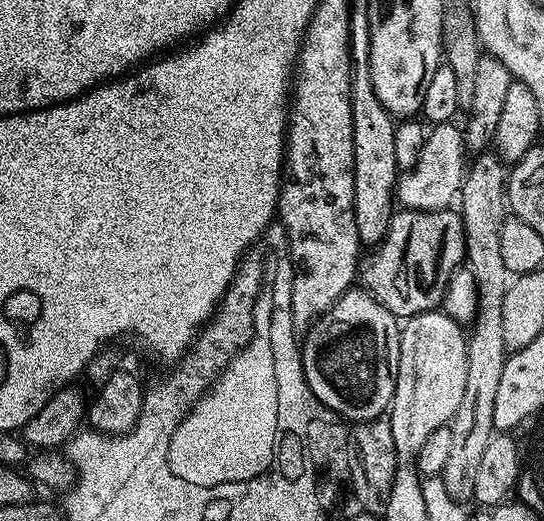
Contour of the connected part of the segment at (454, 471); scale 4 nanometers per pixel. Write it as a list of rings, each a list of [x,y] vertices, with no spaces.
[[[487,150],[475,155],[462,177],[460,215],[466,235],[466,260],[474,281],[478,284],[478,313],[469,327],[467,346],[468,376],[464,396],[449,425],[452,434],[452,450],[442,471],[442,481],[459,502],[474,498],[476,469],[484,459],[484,450],[496,434],[494,427],[494,403],[496,389],[500,386],[500,374],[504,374],[508,349],[504,342],[501,311],[504,310],[504,294],[512,283],[511,273],[506,271],[504,257],[500,254],[500,230],[508,215],[507,205],[508,168],[501,156]]]

